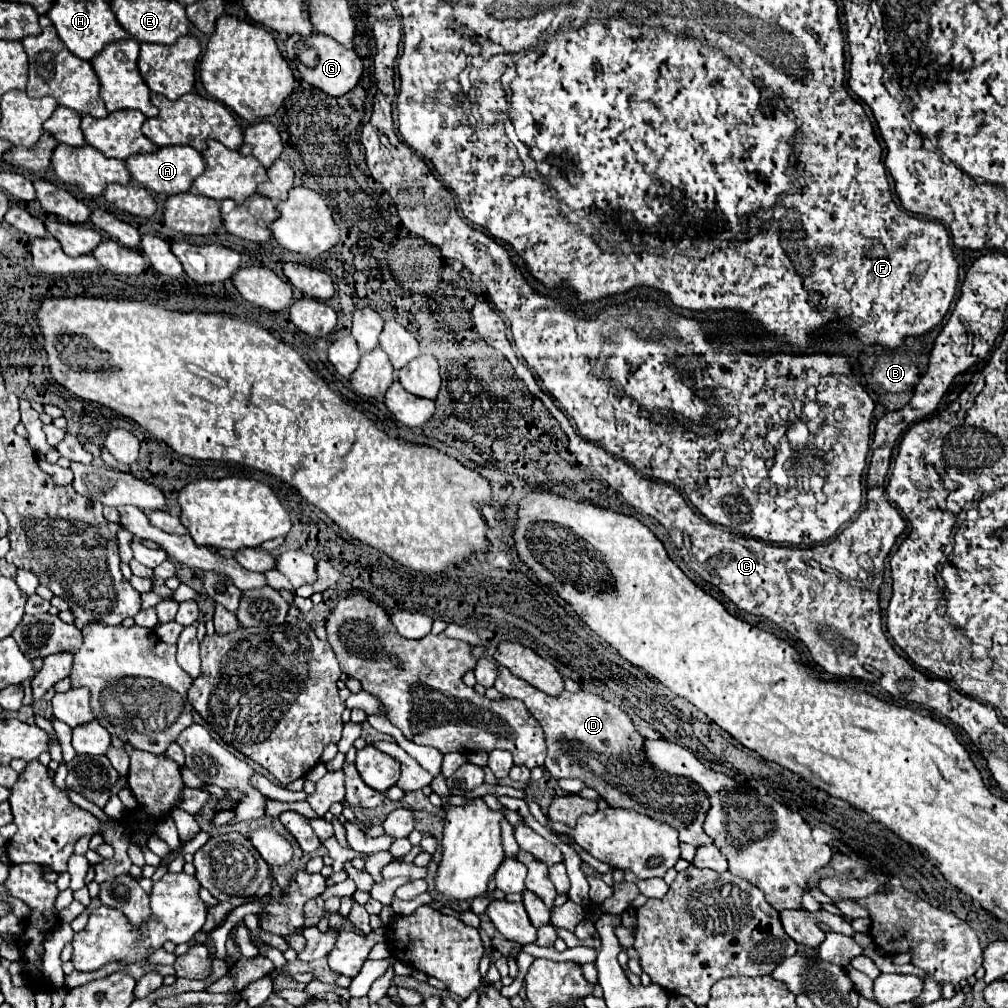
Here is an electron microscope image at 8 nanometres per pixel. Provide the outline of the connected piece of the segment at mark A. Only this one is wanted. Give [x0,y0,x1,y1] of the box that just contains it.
[125,146,205,194]

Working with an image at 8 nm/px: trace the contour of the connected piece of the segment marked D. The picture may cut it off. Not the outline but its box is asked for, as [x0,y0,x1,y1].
[495,666,713,848]

